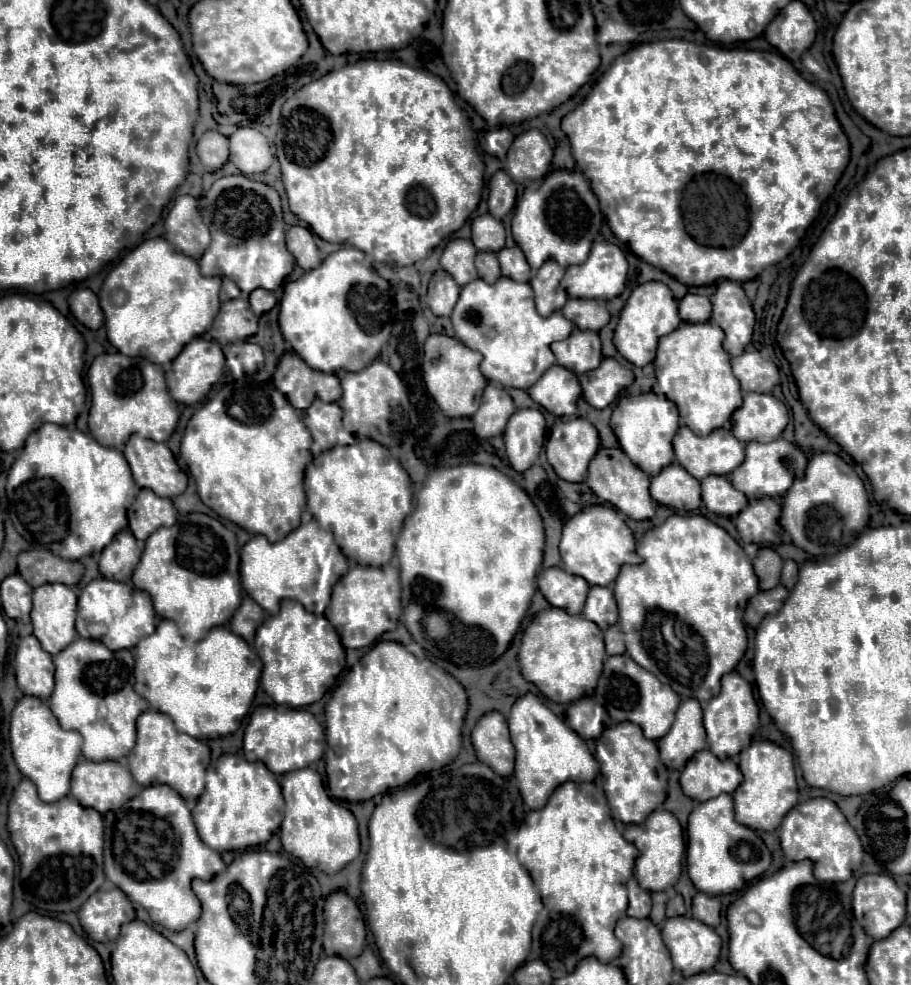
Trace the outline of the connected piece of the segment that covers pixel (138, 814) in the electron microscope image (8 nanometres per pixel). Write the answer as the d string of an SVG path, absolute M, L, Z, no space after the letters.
M150 785L140 795L124 803L118 811L104 815L104 873L110 883L122 889L130 901L142 905L150 919L170 931L182 931L200 917L200 903L190 889L192 879L212 879L226 869L218 851L206 847L194 827L190 809L184 799L166 785Z

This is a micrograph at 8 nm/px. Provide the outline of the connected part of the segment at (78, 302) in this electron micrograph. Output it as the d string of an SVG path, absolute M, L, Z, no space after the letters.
M80 287L72 291L68 297L68 303L70 303L72 315L88 329L98 329L102 325L104 315L102 315L98 297L88 287Z

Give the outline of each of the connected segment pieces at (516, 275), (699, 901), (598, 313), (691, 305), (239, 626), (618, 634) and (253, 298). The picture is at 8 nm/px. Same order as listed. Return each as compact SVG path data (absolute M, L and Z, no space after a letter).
M512 247L512 249L502 249L496 253L500 267L502 267L502 275L510 277L514 281L530 281L530 265L526 263L524 253L520 251L520 247Z
M696 893L692 899L692 915L694 919L716 927L720 923L720 899L718 897L710 897L706 893Z
M568 299L562 313L578 329L600 331L610 321L610 313L602 299Z
M688 293L678 301L680 317L688 323L706 323L710 321L710 299L704 295Z
M244 595L240 607L236 609L234 617L230 619L230 631L234 631L242 639L246 639L246 643L252 645L254 633L262 625L262 621L264 621L264 609L258 607L258 603L254 603L254 599Z
M612 625L604 631L604 641L606 641L606 653L608 655L622 655L624 653L624 635L620 625Z
M254 289L250 293L250 307L256 315L262 315L266 311L270 311L272 307L276 305L276 297L272 291L266 291L266 289Z

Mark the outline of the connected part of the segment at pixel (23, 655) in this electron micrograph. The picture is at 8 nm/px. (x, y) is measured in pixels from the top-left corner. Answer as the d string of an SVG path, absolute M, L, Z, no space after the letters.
M26 635L16 651L16 681L22 693L48 699L54 689L54 663L52 655L42 651L34 635Z

